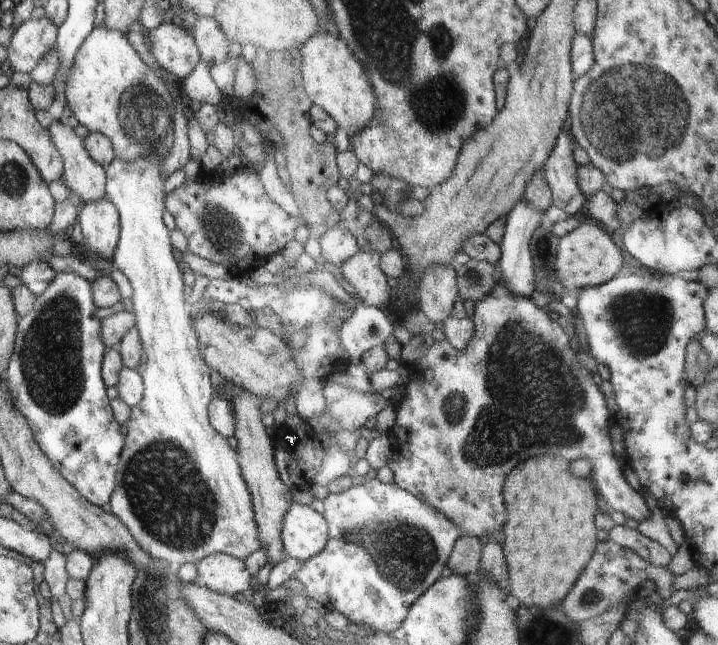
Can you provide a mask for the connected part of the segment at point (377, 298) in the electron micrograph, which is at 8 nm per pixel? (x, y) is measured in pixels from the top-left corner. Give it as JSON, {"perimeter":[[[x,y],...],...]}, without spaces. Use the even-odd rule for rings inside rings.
{"perimeter":[[[359,251],[354,254],[346,263],[340,266],[342,276],[356,292],[356,296],[366,305],[380,307],[389,301],[389,285],[387,277],[380,269],[380,252],[378,251]]]}

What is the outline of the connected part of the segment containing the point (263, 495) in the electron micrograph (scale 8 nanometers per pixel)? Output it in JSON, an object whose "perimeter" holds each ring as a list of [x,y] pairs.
{"perimeter":[[[242,390],[242,392],[234,398],[231,404],[235,414],[235,438],[238,441],[238,447],[236,449],[237,460],[242,472],[242,477],[245,479],[248,491],[250,492],[252,498],[261,548],[266,552],[269,562],[274,566],[286,556],[283,552],[284,548],[281,540],[281,529],[284,514],[288,511],[288,508],[293,503],[293,500],[290,487],[286,487],[284,485],[284,482],[282,482],[279,473],[277,472],[277,467],[275,466],[273,458],[271,435],[265,430],[266,427],[263,424],[264,417],[262,417],[262,414],[260,413],[260,404],[258,404],[258,402],[259,399],[254,397],[251,393]]]}

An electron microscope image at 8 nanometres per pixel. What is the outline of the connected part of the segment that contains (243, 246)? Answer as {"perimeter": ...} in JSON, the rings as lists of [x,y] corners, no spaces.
{"perimeter":[[[245,166],[229,178],[212,174],[207,175],[206,179],[183,180],[178,190],[172,190],[165,196],[165,209],[174,217],[176,228],[185,233],[190,253],[210,262],[224,264],[239,276],[264,267],[272,256],[279,254],[289,241],[294,240],[297,229],[295,220],[270,199],[257,174]]]}

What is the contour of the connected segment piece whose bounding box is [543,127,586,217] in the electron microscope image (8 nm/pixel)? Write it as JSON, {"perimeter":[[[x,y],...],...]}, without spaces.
{"perimeter":[[[567,127],[557,139],[555,148],[543,168],[553,205],[569,217],[577,215],[586,202],[577,180],[577,163],[573,158],[575,143]]]}

